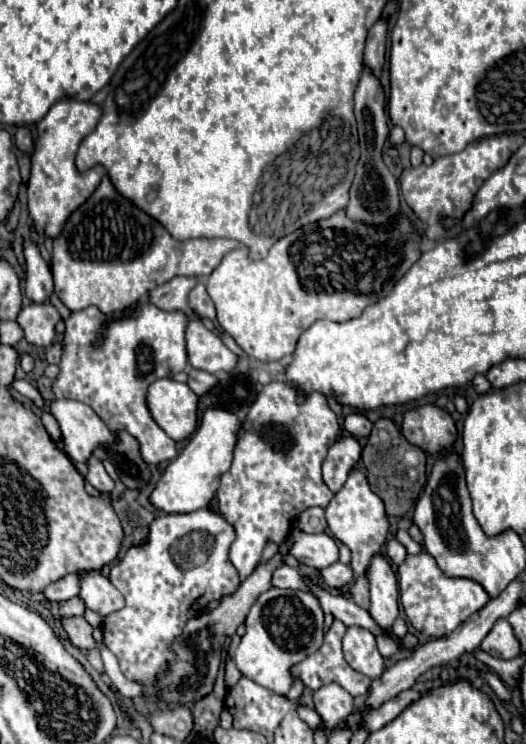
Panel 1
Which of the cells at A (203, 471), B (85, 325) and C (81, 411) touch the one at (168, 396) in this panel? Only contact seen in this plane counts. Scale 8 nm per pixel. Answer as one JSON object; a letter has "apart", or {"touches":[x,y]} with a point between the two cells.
{"A":{"touches":[196,426]},"B":{"touches":[150,412]},"C":"apart"}

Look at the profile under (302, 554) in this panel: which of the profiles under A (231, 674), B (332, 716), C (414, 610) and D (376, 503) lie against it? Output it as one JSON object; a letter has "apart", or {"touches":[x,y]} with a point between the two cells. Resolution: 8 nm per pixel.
{"A":"apart","B":"apart","C":"apart","D":{"touches":[333,536]}}

